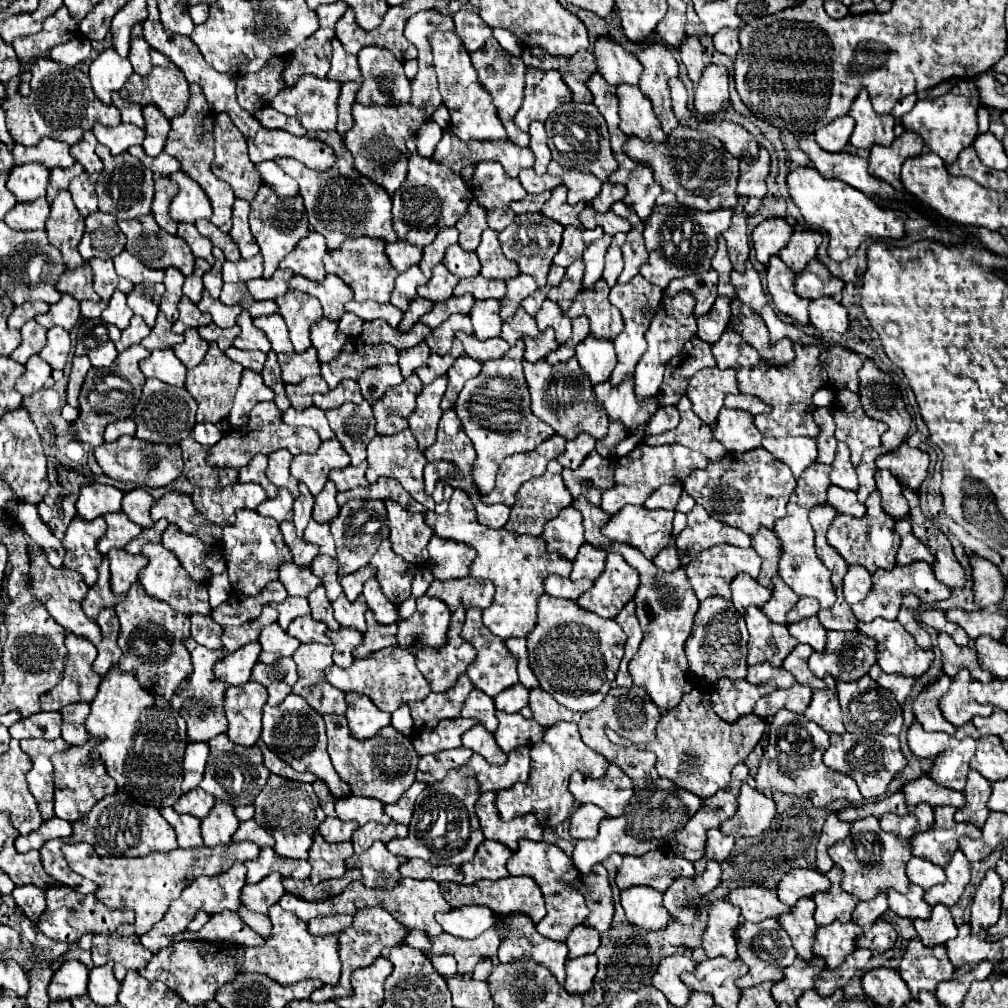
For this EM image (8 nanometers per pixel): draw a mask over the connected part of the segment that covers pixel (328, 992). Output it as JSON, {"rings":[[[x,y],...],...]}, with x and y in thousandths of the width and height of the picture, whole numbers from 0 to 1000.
{"rings":[[[361,901],[351,907],[351,915],[345,923],[337,927],[337,954],[339,954],[339,968],[333,978],[319,978],[310,986],[310,994],[321,994],[321,992],[333,992],[339,988],[349,988],[349,976],[347,968],[351,962],[367,958],[373,950],[377,950],[377,942],[381,938],[397,938],[401,937],[401,927],[405,927],[405,921],[399,919],[395,913],[391,913],[381,901]]]}

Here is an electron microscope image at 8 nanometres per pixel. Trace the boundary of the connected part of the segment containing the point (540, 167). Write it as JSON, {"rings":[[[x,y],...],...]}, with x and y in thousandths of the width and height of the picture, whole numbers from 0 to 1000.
{"rings":[[[528,121],[524,131],[526,131],[526,149],[528,149],[530,155],[532,155],[530,169],[532,169],[532,173],[542,173],[542,165],[544,165],[544,161],[546,161],[548,157],[546,157],[546,149],[544,149],[544,143],[542,143],[540,123]]]}

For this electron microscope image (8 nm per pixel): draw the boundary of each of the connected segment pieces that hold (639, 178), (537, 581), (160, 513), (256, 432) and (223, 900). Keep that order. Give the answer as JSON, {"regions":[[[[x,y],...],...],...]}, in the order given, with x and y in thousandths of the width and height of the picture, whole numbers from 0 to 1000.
{"regions":[[[[609,153],[613,159],[613,169],[605,175],[607,183],[619,183],[623,192],[619,194],[619,202],[627,204],[631,212],[641,218],[649,208],[649,198],[657,190],[655,183],[649,181],[647,169],[639,163],[625,159],[621,153]]],[[[456,484],[450,486],[450,490],[444,498],[444,508],[438,512],[435,512],[433,508],[425,508],[423,520],[431,526],[431,530],[435,534],[460,538],[472,546],[474,552],[466,562],[466,571],[478,573],[478,575],[488,575],[492,588],[486,603],[480,605],[480,619],[486,623],[488,629],[496,631],[498,635],[504,635],[508,631],[522,631],[530,623],[532,601],[534,601],[534,593],[538,591],[540,573],[544,573],[546,569],[554,569],[560,573],[565,571],[565,565],[567,565],[565,556],[562,556],[556,550],[544,550],[540,534],[514,532],[504,526],[490,526],[490,524],[476,520],[472,516],[472,506],[470,506],[464,490]]],[[[167,488],[153,498],[149,510],[153,518],[165,514],[185,530],[194,530],[200,538],[206,538],[206,542],[216,542],[220,538],[220,524],[206,518],[198,508],[194,508],[188,492],[185,490]]],[[[258,399],[258,401],[254,401],[250,405],[244,425],[224,429],[222,435],[214,442],[206,444],[204,458],[210,464],[234,464],[236,466],[236,464],[244,462],[248,458],[248,454],[252,450],[256,450],[256,448],[268,450],[270,446],[284,444],[284,446],[288,446],[294,452],[294,450],[300,450],[300,448],[312,448],[312,446],[315,446],[317,438],[319,437],[315,435],[315,431],[310,425],[304,425],[304,423],[300,423],[300,425],[284,423],[280,419],[280,409],[274,405],[272,399]]],[[[232,857],[226,865],[220,865],[220,867],[210,869],[210,871],[206,871],[206,869],[192,871],[190,877],[185,879],[183,885],[175,893],[171,893],[171,897],[169,897],[165,909],[161,911],[161,915],[157,915],[147,927],[141,927],[139,935],[147,942],[151,942],[151,944],[159,944],[161,940],[165,940],[165,938],[169,938],[173,935],[175,927],[179,927],[179,925],[185,923],[187,915],[192,913],[192,909],[194,909],[196,903],[202,903],[206,909],[218,907],[222,903],[236,903],[240,899],[240,881],[244,877],[242,871],[244,871],[242,857]]]]}

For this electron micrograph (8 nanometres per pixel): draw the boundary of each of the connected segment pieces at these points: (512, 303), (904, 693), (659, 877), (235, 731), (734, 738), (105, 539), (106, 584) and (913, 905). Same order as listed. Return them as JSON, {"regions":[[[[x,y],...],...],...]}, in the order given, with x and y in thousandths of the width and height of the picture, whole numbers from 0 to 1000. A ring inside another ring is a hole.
{"regions":[[[[516,272],[514,276],[510,278],[504,278],[502,280],[502,294],[500,298],[496,298],[496,315],[498,317],[504,317],[508,315],[508,312],[512,312],[512,308],[516,306],[518,298],[526,292],[530,292],[532,288],[532,280],[528,274],[522,274],[522,272]]],[[[867,659],[863,663],[863,673],[869,675],[873,681],[877,681],[879,685],[883,685],[889,690],[889,696],[893,696],[893,700],[897,698],[897,694],[901,692],[905,681],[909,679],[909,675],[899,673],[899,671],[891,671],[891,669],[879,669],[877,665],[873,665],[871,659]]],[[[647,843],[639,849],[619,849],[617,859],[611,867],[611,879],[623,883],[627,879],[645,879],[653,885],[661,881],[673,869],[688,869],[688,859],[677,851],[671,851],[665,843]]],[[[248,675],[242,681],[228,681],[222,690],[222,704],[226,712],[226,732],[240,740],[256,736],[260,726],[260,700],[266,687],[260,679]]],[[[688,683],[679,688],[675,700],[657,708],[651,722],[653,728],[645,744],[653,752],[651,764],[655,772],[663,772],[669,780],[679,780],[679,784],[687,784],[687,788],[698,794],[724,780],[726,762],[738,756],[738,752],[748,744],[758,722],[760,714],[750,708],[742,708],[728,718],[720,718],[712,708],[708,708],[704,687]]],[[[123,508],[105,510],[103,516],[107,520],[107,526],[97,538],[99,550],[107,550],[107,546],[111,546],[111,544],[123,544],[129,536],[137,534],[141,528],[141,524],[137,520],[129,518]]],[[[103,552],[101,560],[97,562],[97,577],[87,585],[83,597],[81,597],[81,605],[87,613],[91,613],[95,617],[99,605],[103,603],[113,603],[117,601],[117,597],[123,595],[123,591],[115,591],[109,587],[109,565],[107,565],[107,556]]],[[[903,877],[899,887],[893,887],[889,883],[881,883],[881,897],[883,903],[895,911],[913,911],[919,913],[923,907],[923,899],[917,895],[917,883],[913,883],[913,879]]]]}

